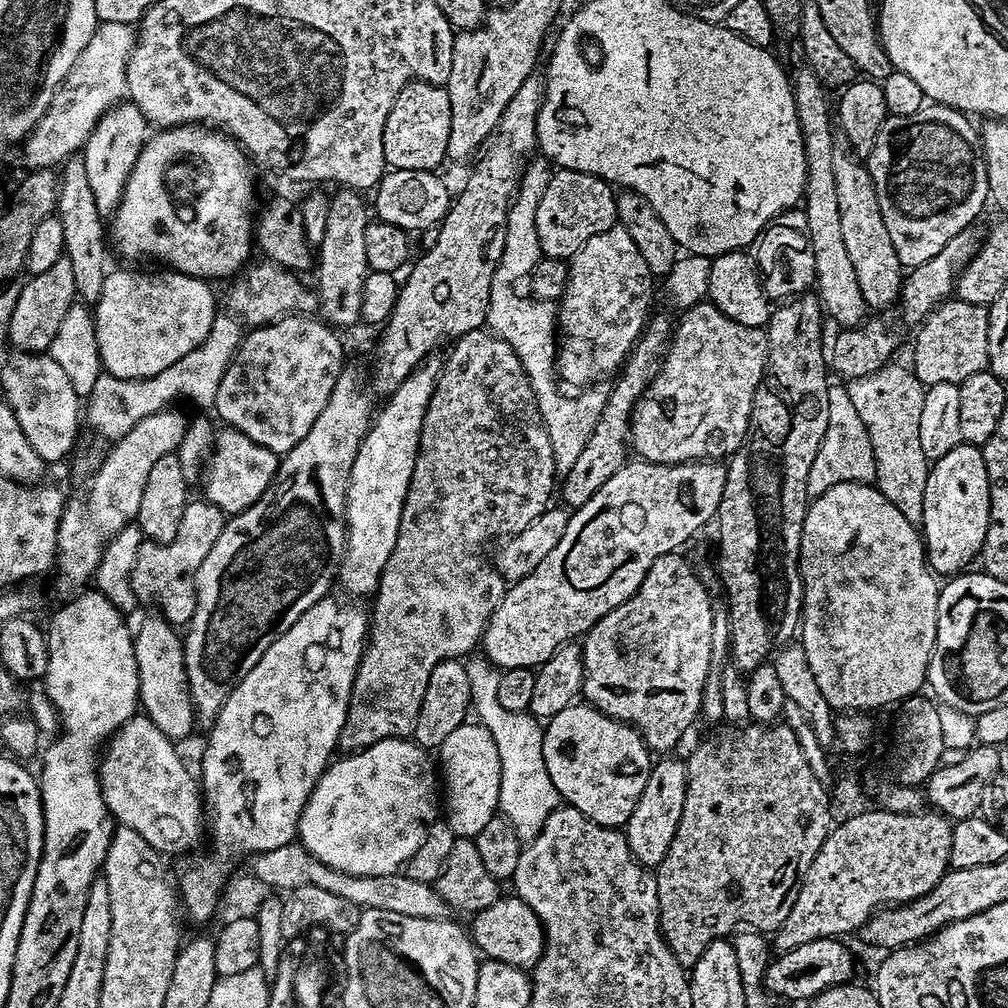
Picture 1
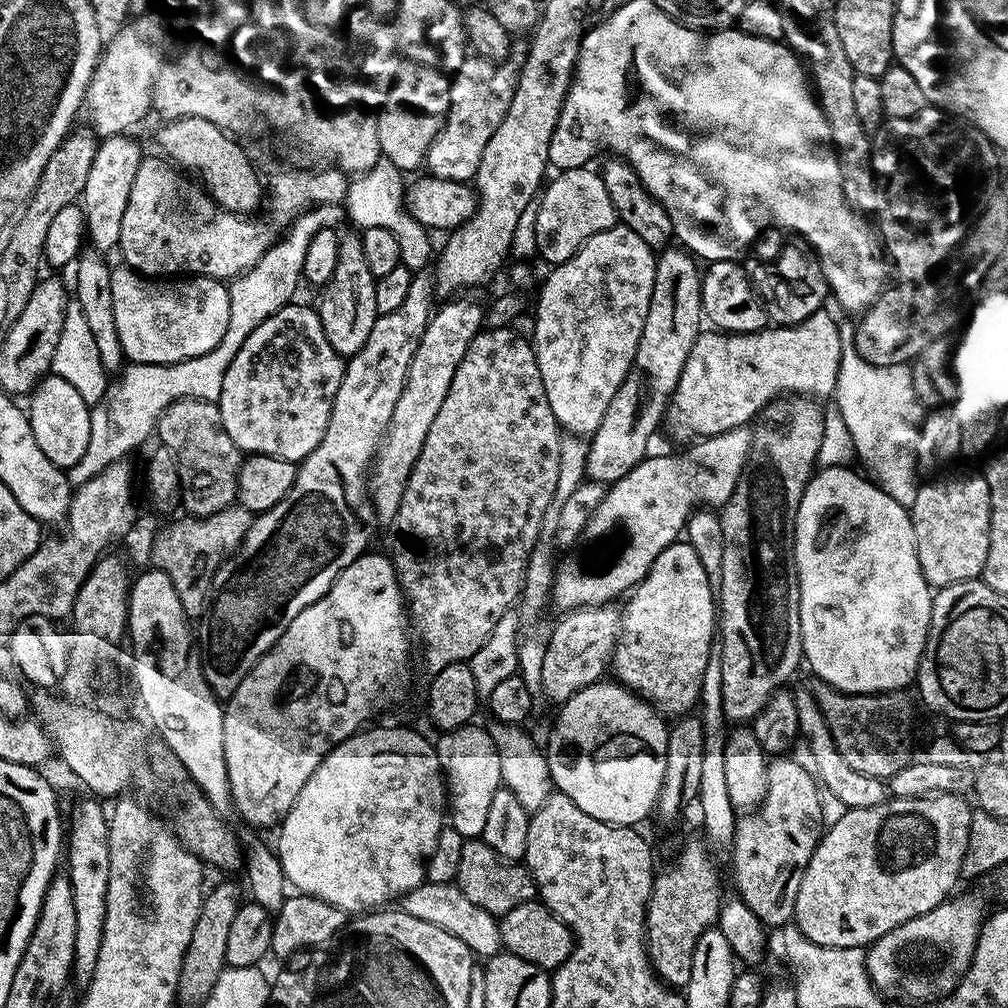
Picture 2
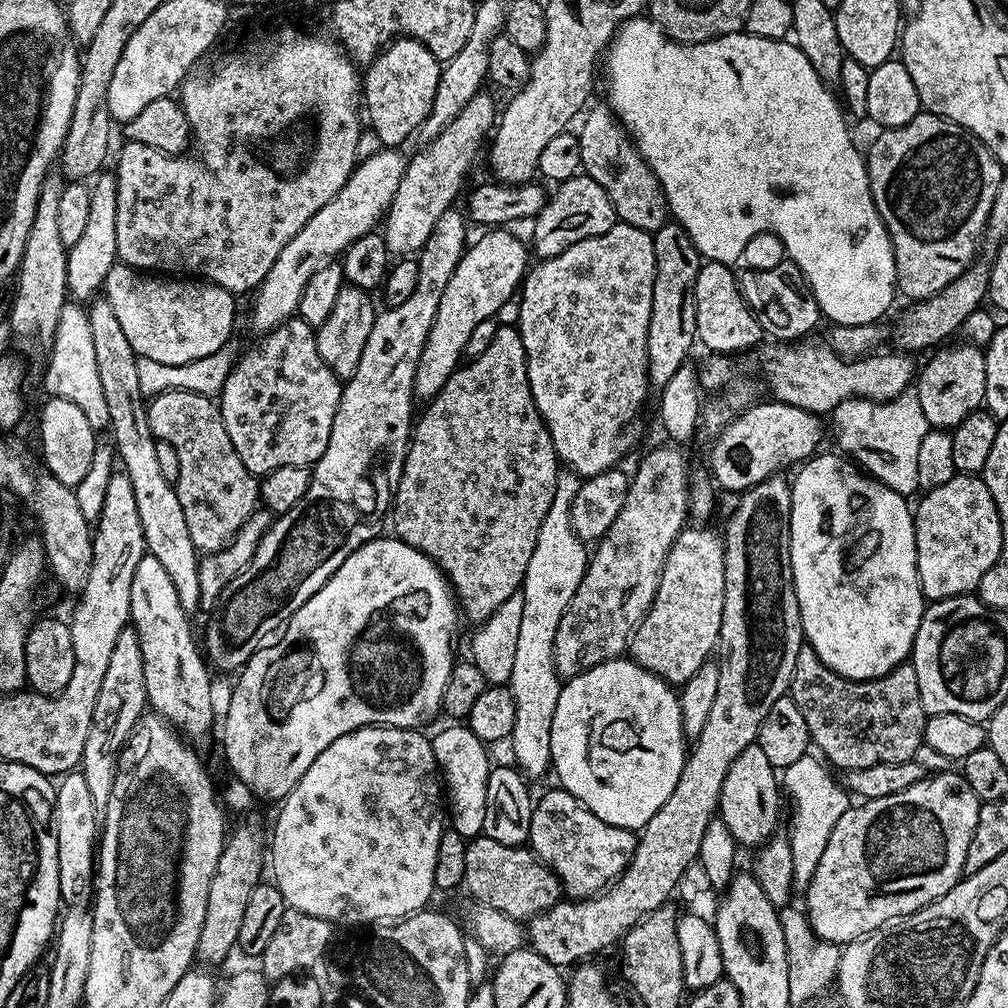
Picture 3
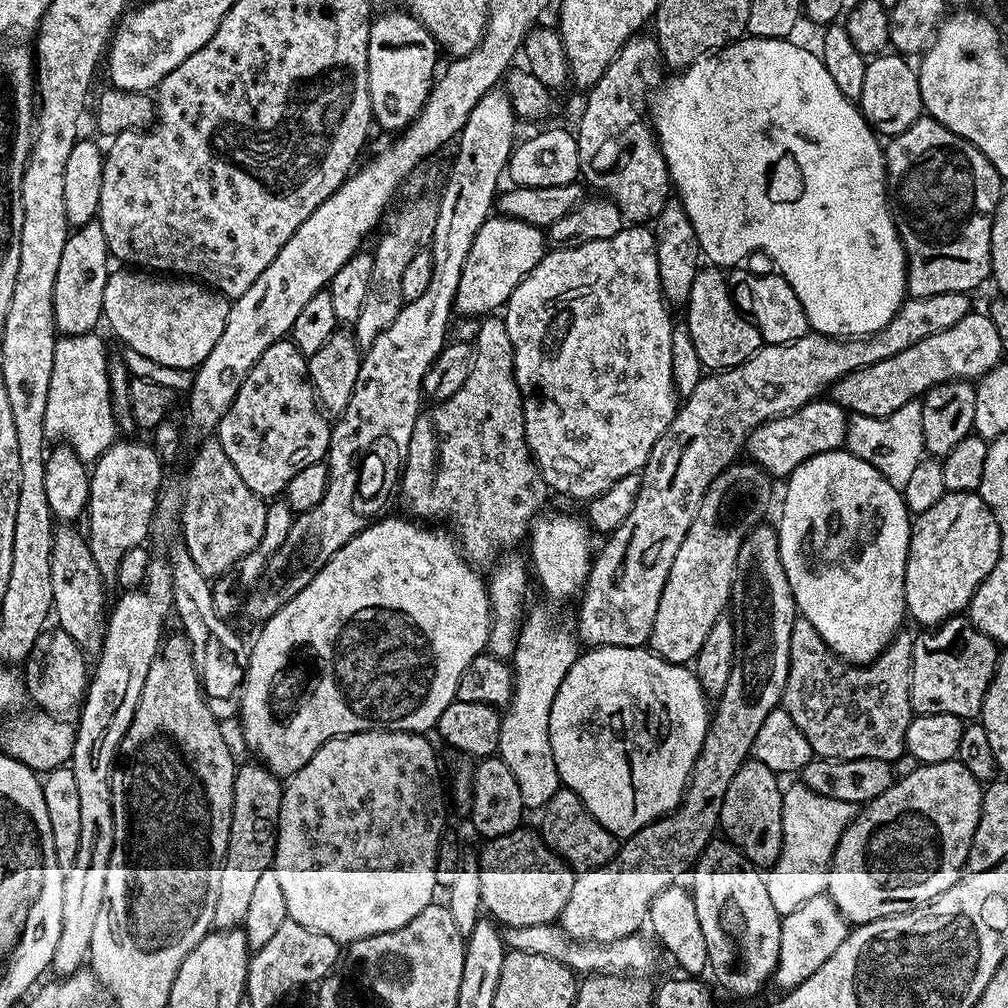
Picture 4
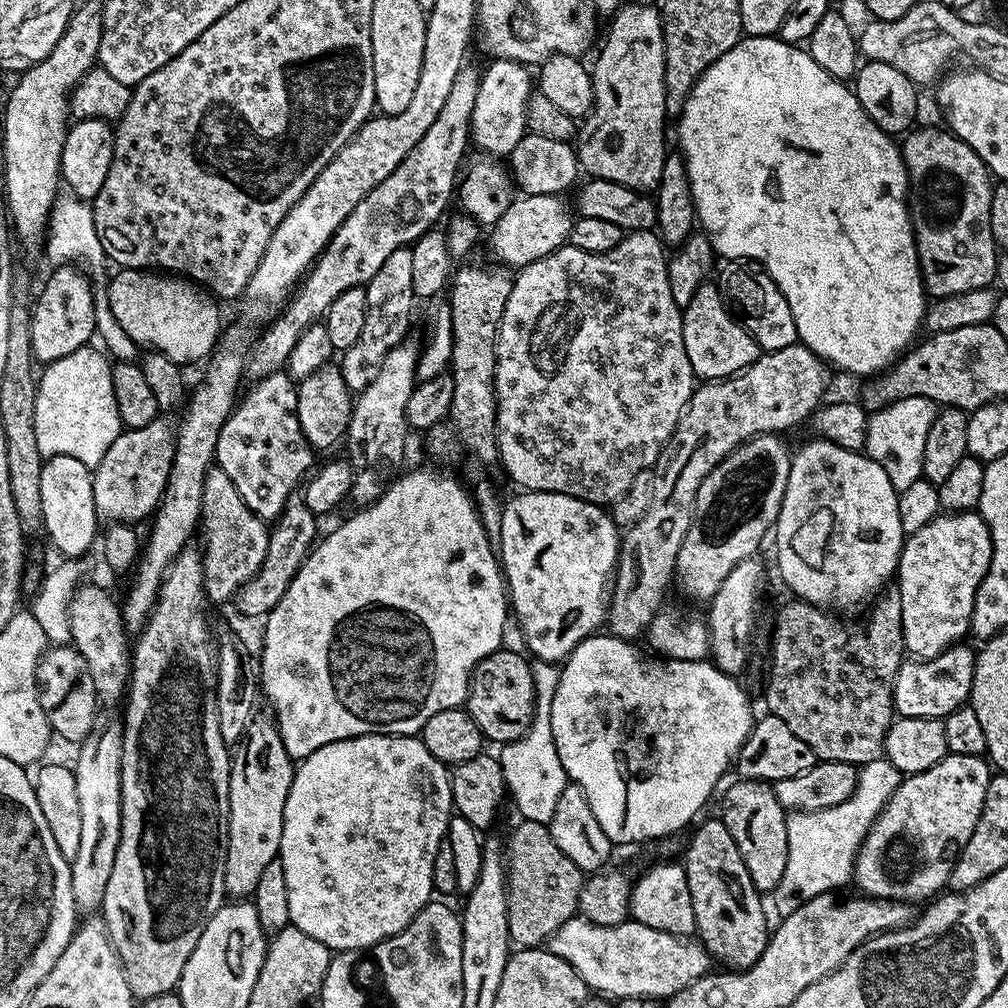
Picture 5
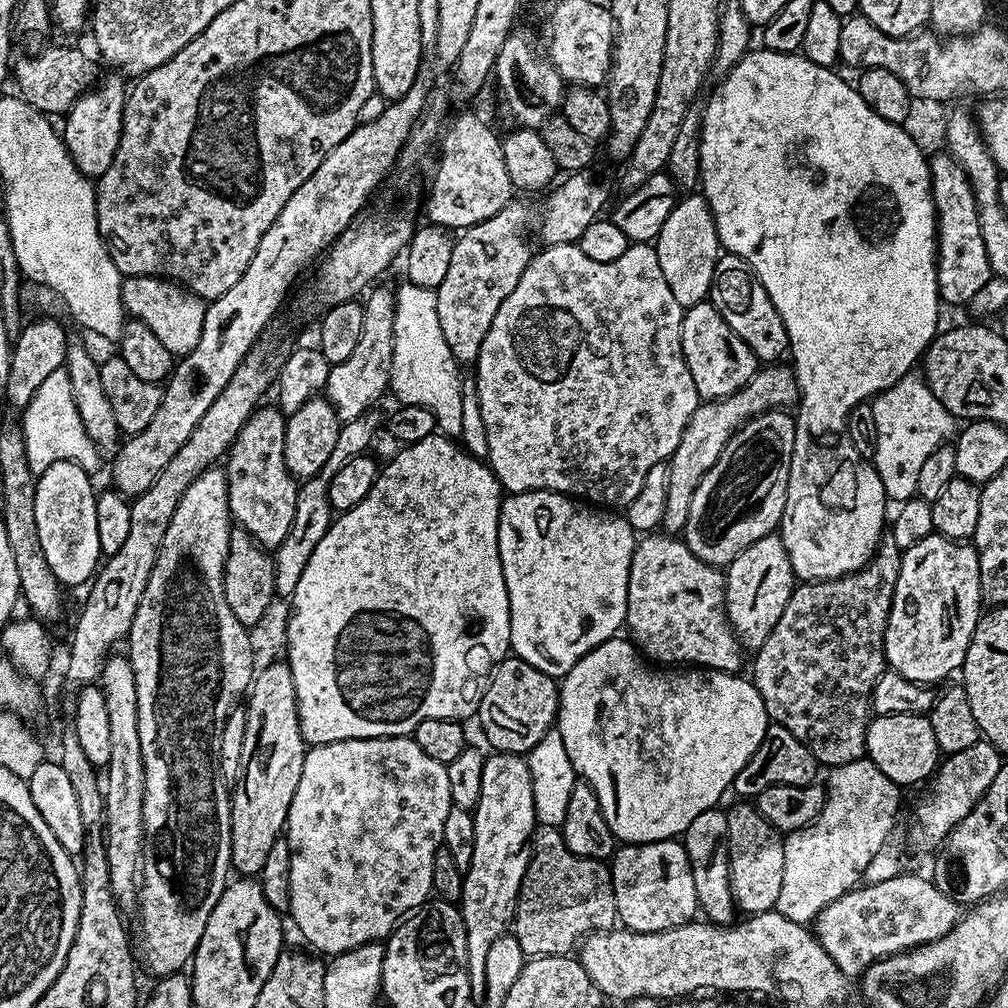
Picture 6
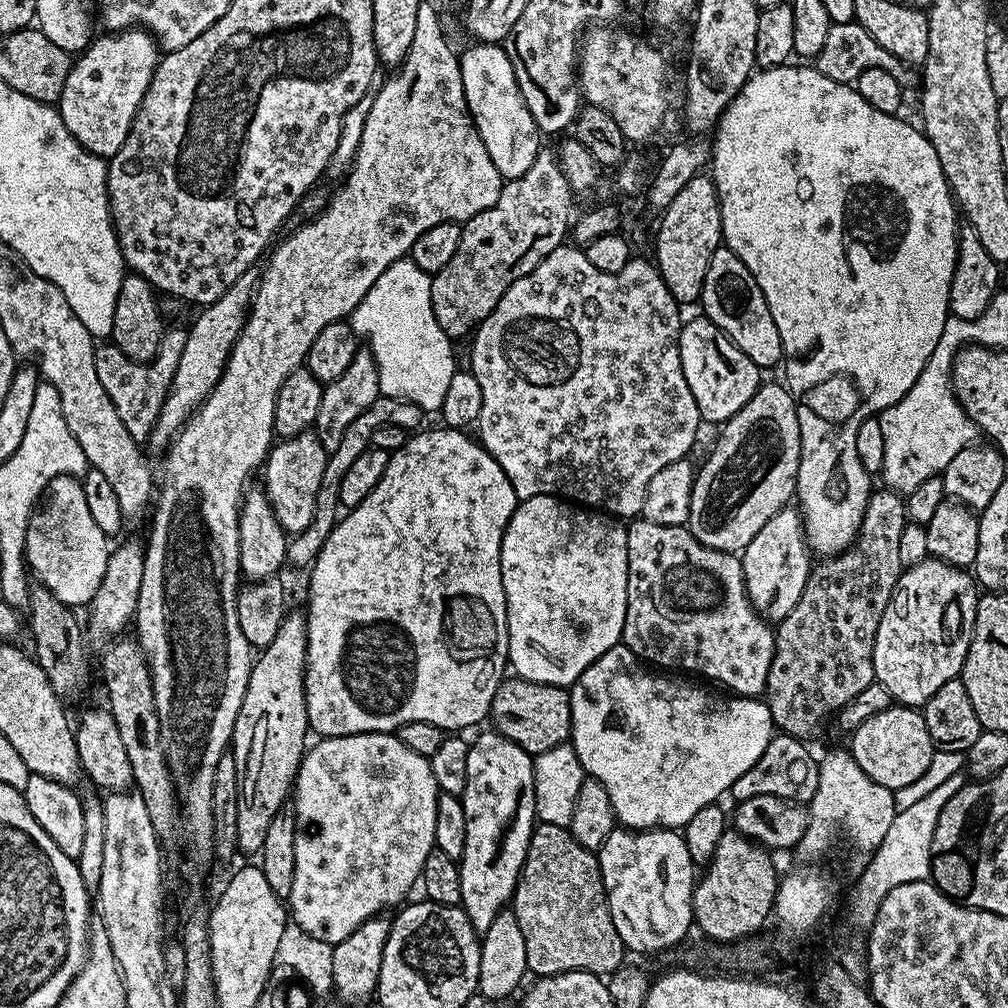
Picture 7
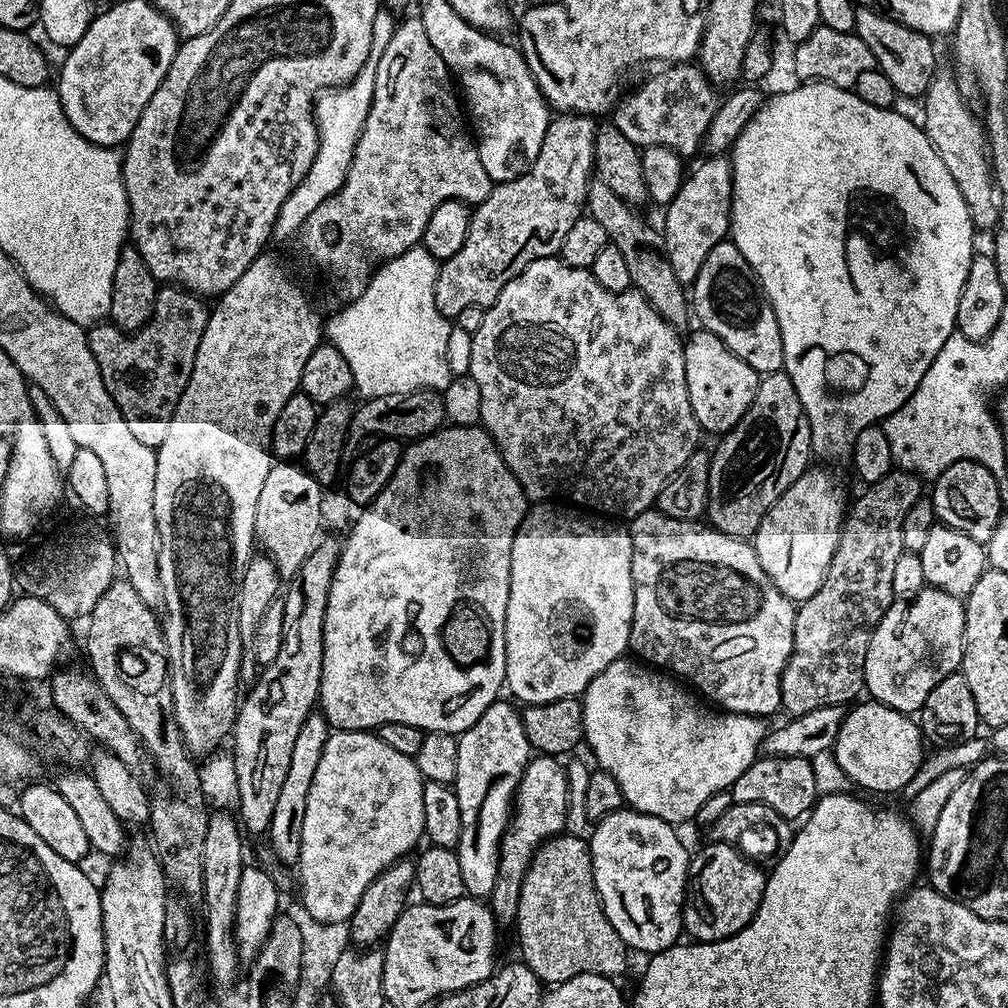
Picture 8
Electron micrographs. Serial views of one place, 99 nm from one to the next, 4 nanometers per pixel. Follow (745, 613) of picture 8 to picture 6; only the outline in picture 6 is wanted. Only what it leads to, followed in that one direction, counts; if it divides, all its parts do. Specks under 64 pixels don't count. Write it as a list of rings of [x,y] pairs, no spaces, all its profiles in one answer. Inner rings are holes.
[[[644,534],[636,541],[636,549],[632,555],[632,565],[630,566],[630,574],[628,575],[628,614],[626,617],[626,632],[633,644],[649,661],[657,662],[661,660],[664,666],[699,666],[704,670],[714,672],[730,672],[739,673],[740,655],[742,649],[740,643],[736,640],[734,630],[728,621],[726,614],[726,576],[717,565],[702,562],[702,558],[698,558],[690,550],[690,546],[685,544],[683,539],[676,534]]]

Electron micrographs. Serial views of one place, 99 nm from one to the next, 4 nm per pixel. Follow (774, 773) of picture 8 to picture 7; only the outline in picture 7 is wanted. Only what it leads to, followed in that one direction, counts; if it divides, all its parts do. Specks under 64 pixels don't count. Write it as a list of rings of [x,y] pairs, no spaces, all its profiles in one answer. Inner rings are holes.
[[[773,735],[771,742],[764,745],[762,758],[758,758],[754,766],[750,766],[746,774],[732,784],[730,796],[733,796],[733,801],[754,798],[758,794],[774,794],[783,800],[791,800],[793,804],[807,805],[812,801],[818,790],[820,766],[817,757],[812,757],[804,744],[807,743],[803,739],[794,736]]]

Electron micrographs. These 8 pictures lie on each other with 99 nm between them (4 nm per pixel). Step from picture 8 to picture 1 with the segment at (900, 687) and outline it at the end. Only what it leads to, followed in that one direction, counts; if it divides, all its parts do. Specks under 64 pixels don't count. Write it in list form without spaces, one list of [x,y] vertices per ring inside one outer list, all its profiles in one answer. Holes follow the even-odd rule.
[[[962,442],[934,461],[926,478],[926,494],[922,498],[922,522],[919,527],[922,529],[922,539],[932,571],[944,578],[951,578],[965,571],[971,565],[968,563],[983,553],[989,518],[990,486],[984,453],[977,445]]]

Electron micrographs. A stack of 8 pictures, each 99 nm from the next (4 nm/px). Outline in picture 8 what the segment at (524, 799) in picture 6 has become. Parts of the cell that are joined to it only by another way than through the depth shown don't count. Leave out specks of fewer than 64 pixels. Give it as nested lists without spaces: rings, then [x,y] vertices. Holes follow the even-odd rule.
[[[497,698],[474,726],[458,736],[458,774],[454,787],[462,810],[462,834],[454,851],[462,865],[465,893],[472,898],[492,895],[498,878],[500,843],[512,818],[516,787],[530,759],[524,718],[521,709],[512,704]]]

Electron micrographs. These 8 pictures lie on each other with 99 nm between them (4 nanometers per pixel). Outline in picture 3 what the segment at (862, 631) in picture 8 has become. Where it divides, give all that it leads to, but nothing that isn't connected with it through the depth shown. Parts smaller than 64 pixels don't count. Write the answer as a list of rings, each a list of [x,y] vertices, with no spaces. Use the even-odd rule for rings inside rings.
[[[801,646],[798,662],[794,662],[790,695],[802,718],[806,718],[811,743],[820,747],[819,755],[833,769],[851,770],[878,766],[882,762],[914,760],[918,756],[916,751],[924,744],[924,727],[929,715],[922,706],[922,694],[918,694],[918,674],[914,674],[914,666],[910,662],[899,664],[886,675],[873,680],[851,680],[830,670],[830,666],[826,666],[812,648]]]

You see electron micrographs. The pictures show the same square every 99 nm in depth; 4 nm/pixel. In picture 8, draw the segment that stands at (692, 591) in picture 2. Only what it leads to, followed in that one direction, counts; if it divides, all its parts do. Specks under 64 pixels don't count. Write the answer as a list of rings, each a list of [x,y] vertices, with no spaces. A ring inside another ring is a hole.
[[[782,370],[761,375],[754,402],[746,414],[742,414],[740,421],[729,432],[723,433],[719,440],[716,453],[713,451],[710,456],[706,520],[722,534],[748,538],[758,530],[770,506],[774,506],[780,495],[810,467],[812,435],[798,390],[794,390],[791,378]]]

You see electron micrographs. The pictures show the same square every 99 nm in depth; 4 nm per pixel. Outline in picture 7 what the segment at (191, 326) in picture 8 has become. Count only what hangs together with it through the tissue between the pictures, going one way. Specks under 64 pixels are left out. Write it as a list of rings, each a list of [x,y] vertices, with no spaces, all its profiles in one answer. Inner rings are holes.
[[[169,327],[158,346],[158,354],[147,364],[126,358],[126,354],[122,354],[122,350],[118,350],[111,342],[101,343],[97,347],[94,370],[98,370],[98,382],[102,382],[102,390],[110,394],[110,402],[114,402],[114,410],[118,410],[118,418],[122,418],[122,426],[126,426],[126,434],[130,434],[130,438],[144,442],[151,434],[154,406],[166,402],[168,391],[174,382],[174,370],[178,370],[182,350],[186,350],[187,337],[187,331],[183,327]]]

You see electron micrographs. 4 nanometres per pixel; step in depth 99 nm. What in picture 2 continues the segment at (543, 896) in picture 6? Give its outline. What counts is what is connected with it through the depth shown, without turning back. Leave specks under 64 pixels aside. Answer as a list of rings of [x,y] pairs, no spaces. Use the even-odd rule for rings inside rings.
[[[482,838],[465,839],[454,883],[460,887],[462,894],[466,894],[466,898],[470,898],[470,902],[474,902],[474,906],[482,906],[482,910],[497,918],[536,896],[536,883],[532,881],[527,867],[494,854],[494,850],[490,850]]]

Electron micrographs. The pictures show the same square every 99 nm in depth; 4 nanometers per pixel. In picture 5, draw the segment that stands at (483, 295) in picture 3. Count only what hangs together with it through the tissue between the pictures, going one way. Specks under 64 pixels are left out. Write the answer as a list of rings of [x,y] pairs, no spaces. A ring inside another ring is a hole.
[[[521,195],[513,199],[512,204],[498,218],[498,222],[491,225],[492,252],[501,265],[512,270],[525,268],[530,262],[538,262],[546,258],[556,249],[565,247],[572,235],[573,217],[568,217],[568,208],[563,204],[559,195],[529,196]]]

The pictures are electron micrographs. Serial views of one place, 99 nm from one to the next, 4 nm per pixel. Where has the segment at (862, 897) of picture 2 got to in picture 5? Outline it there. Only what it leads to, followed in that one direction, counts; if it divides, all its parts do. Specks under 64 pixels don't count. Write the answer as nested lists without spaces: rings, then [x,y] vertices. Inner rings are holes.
[[[943,756],[937,764],[930,766],[930,770],[922,770],[905,775],[901,779],[898,790],[886,802],[886,806],[878,814],[878,818],[870,826],[866,838],[856,855],[856,866],[854,869],[854,884],[857,884],[859,891],[865,896],[874,896],[878,900],[902,900],[905,902],[917,902],[916,900],[927,901],[937,894],[945,891],[948,879],[952,873],[954,862],[960,856],[960,849],[966,842],[970,842],[970,834],[974,834],[974,826],[978,826],[978,818],[982,814],[982,806],[986,802],[986,790],[990,779],[990,764],[984,756]]]

